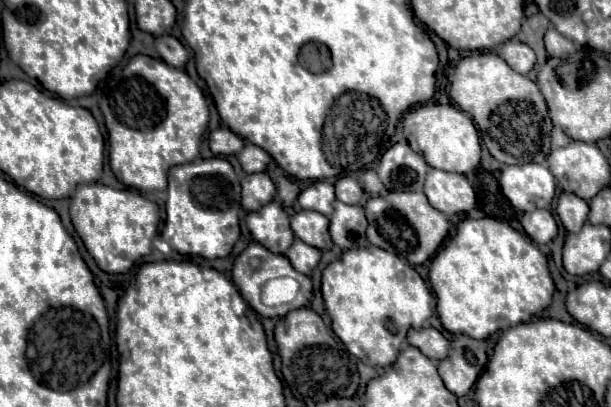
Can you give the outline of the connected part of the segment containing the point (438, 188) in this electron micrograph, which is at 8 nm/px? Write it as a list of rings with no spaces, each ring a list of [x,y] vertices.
[[[430,169],[424,183],[424,193],[430,205],[442,211],[446,217],[468,213],[476,205],[476,193],[468,179],[460,173]]]

